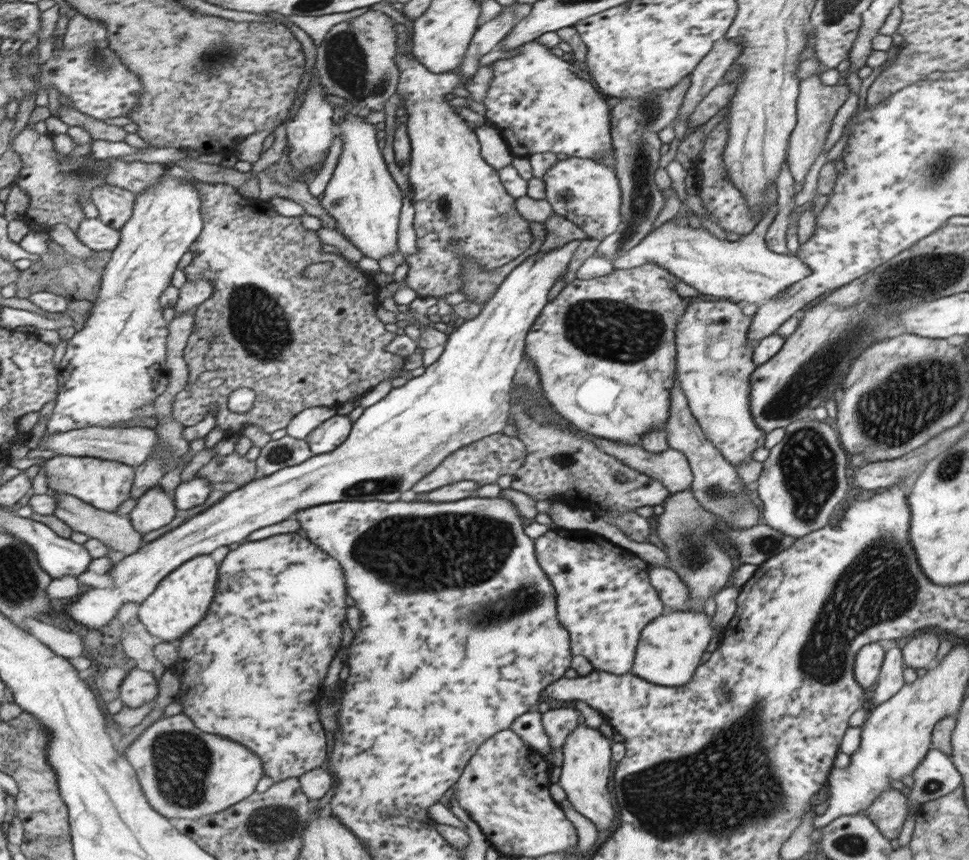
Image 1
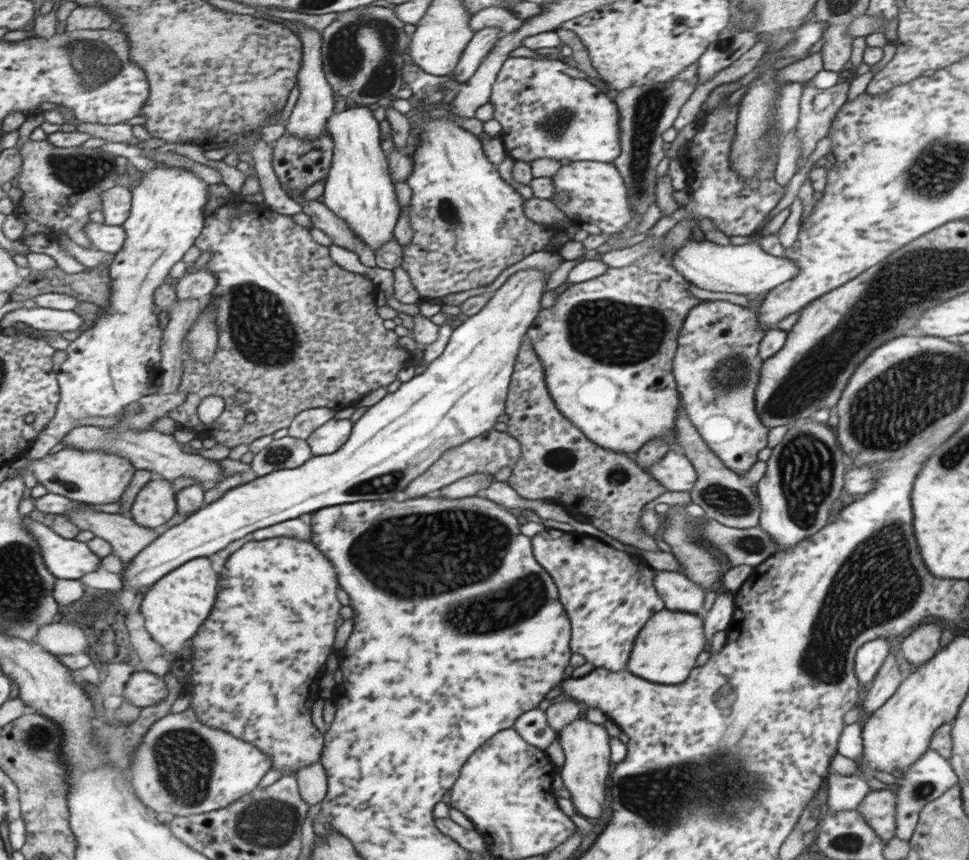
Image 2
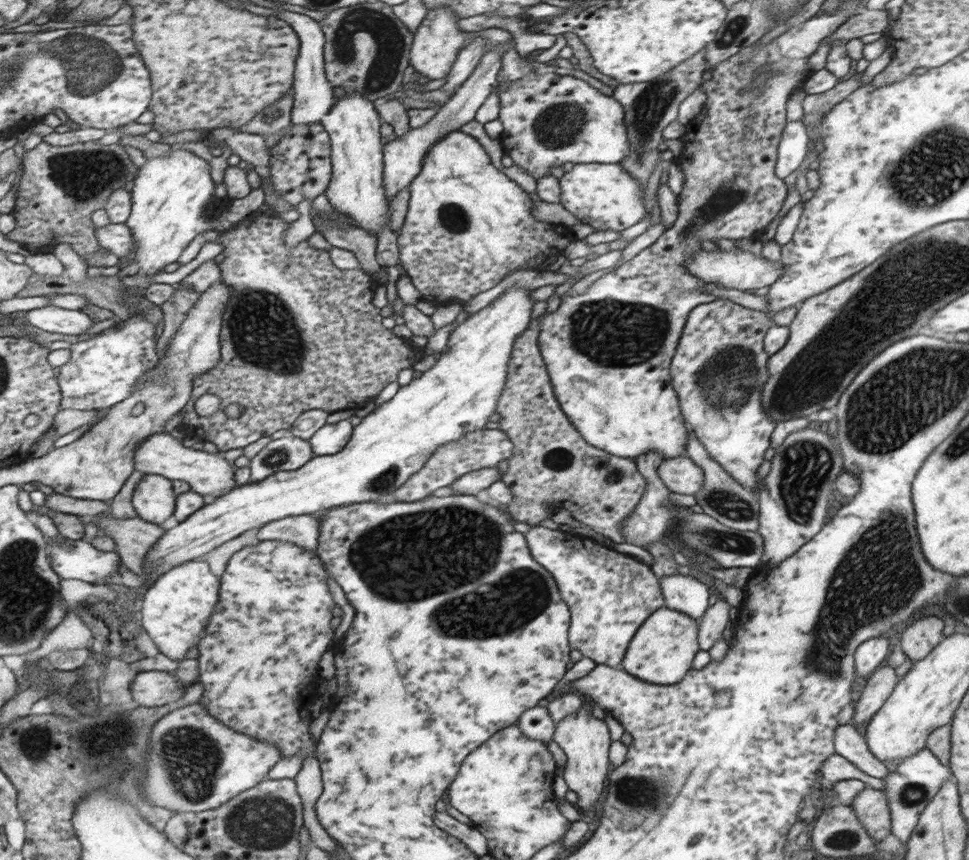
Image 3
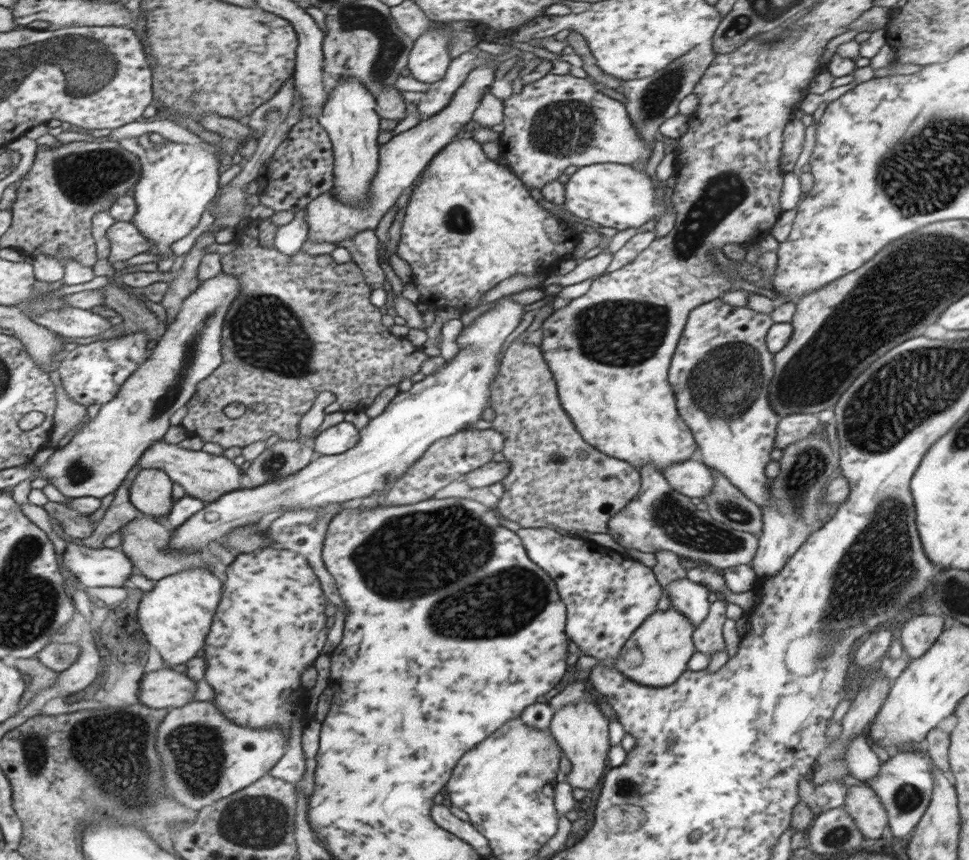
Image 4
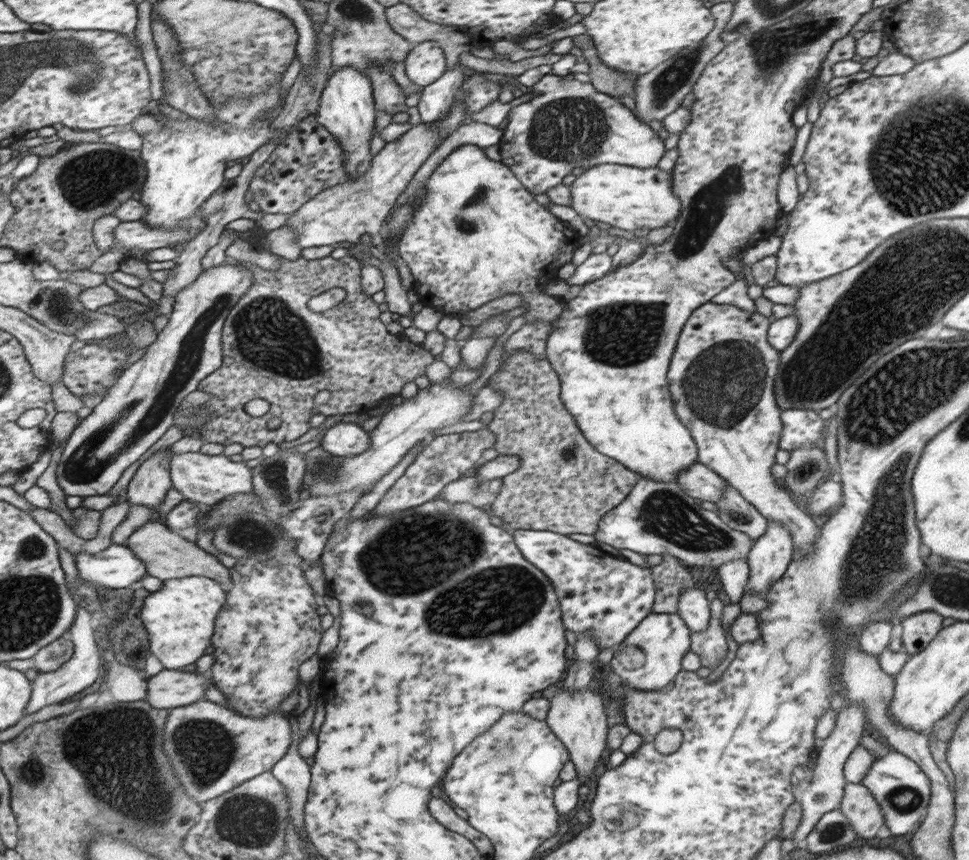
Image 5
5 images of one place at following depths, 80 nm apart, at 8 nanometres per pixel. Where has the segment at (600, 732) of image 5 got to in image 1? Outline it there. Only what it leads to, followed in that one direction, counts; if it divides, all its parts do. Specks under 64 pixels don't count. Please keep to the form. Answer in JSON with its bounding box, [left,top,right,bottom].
[558,724,616,832]

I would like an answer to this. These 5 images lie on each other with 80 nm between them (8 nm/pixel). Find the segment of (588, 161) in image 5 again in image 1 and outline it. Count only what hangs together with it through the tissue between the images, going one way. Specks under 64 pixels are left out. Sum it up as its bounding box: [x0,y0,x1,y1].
[483,41,612,159]

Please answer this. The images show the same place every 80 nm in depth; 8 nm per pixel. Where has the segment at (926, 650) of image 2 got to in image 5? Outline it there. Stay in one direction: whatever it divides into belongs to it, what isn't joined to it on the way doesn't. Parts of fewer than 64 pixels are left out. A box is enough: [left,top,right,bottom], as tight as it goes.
[902,610,944,655]

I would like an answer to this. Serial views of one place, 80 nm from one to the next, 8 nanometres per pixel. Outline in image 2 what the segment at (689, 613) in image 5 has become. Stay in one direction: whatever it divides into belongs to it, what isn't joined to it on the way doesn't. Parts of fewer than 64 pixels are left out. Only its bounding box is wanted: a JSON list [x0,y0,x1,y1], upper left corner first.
[653,570,707,614]

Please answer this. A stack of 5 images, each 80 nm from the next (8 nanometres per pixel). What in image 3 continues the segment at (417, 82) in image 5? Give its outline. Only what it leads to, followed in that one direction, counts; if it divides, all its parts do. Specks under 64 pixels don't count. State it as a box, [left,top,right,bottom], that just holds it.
[409,7,511,80]

